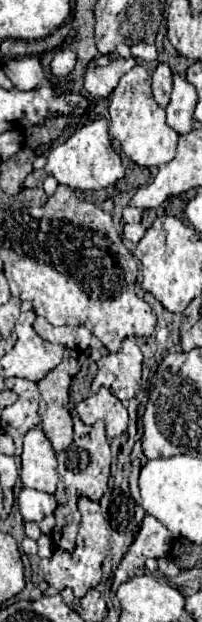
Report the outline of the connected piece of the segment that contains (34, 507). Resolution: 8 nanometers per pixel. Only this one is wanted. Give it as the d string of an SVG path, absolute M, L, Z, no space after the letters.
M24 488L18 496L18 506L20 506L20 514L26 522L28 520L42 522L46 516L50 516L56 510L56 500L52 494Z

